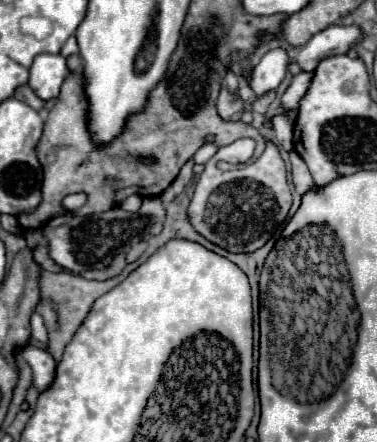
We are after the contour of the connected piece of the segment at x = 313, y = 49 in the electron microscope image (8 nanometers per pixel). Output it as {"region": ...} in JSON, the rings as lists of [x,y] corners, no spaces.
{"region":[[[329,26],[317,32],[297,54],[295,62],[299,66],[311,66],[311,72],[317,64],[333,54],[345,54],[353,44],[361,40],[361,30],[357,26]]]}

